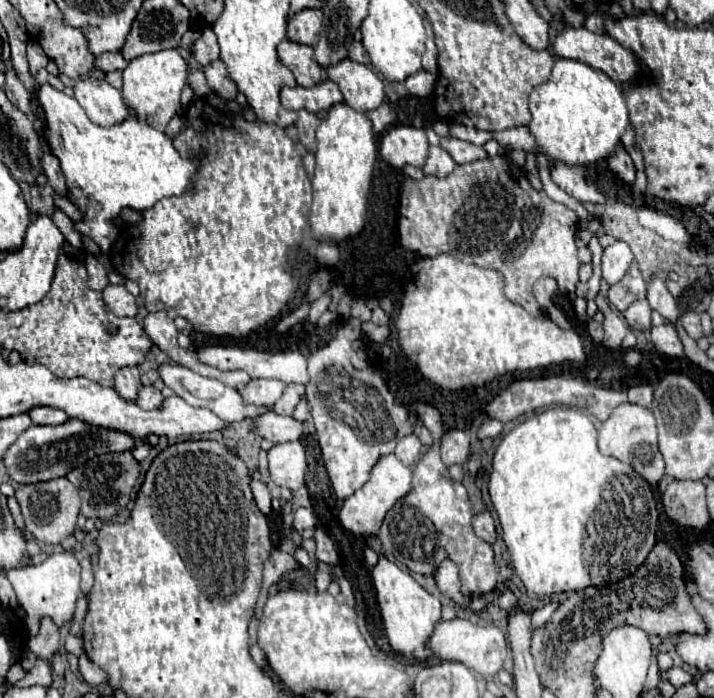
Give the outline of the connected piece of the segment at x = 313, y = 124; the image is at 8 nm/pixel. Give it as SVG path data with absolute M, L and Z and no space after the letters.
M299 110L297 114L299 114L299 118L297 118L295 126L297 126L297 130L299 130L299 140L301 140L301 144L303 144L309 152L315 152L315 150L317 150L315 130L317 130L317 126L319 126L321 120L319 120L315 114L307 112L307 110Z

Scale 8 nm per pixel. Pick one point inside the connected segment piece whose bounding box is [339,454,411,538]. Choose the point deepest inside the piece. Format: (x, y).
(363, 512)

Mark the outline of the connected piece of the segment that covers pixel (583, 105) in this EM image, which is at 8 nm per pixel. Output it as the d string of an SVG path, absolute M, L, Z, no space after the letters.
M557 58L549 80L533 88L529 110L533 116L529 128L545 156L567 162L569 166L597 164L611 156L629 124L629 112L619 84L605 72L569 58Z

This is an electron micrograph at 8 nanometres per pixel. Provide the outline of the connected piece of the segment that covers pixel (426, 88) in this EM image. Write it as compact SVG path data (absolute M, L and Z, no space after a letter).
M419 70L417 74L413 74L413 76L409 76L407 80L405 80L405 86L409 88L409 92L411 94L415 94L415 96L429 96L429 94L433 94L433 90L435 90L435 76L433 74L429 74L429 72L425 72L425 70Z

